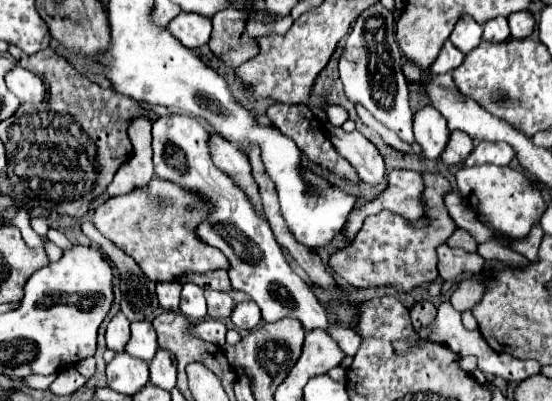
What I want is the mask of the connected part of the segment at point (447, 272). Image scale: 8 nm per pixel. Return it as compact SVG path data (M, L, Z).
M446 243L440 245L436 253L438 253L438 275L444 281L452 281L464 271L476 275L484 269L484 259L478 253L468 253L464 249L450 247Z

